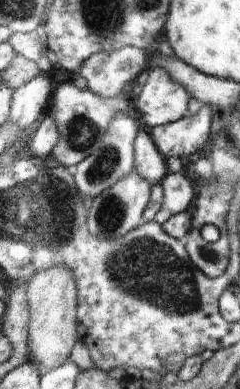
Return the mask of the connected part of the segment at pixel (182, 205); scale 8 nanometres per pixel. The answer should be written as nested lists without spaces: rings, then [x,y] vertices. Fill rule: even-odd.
[[[182,171],[169,173],[161,184],[164,190],[164,202],[154,221],[163,225],[173,215],[192,210],[196,194],[191,179]]]

